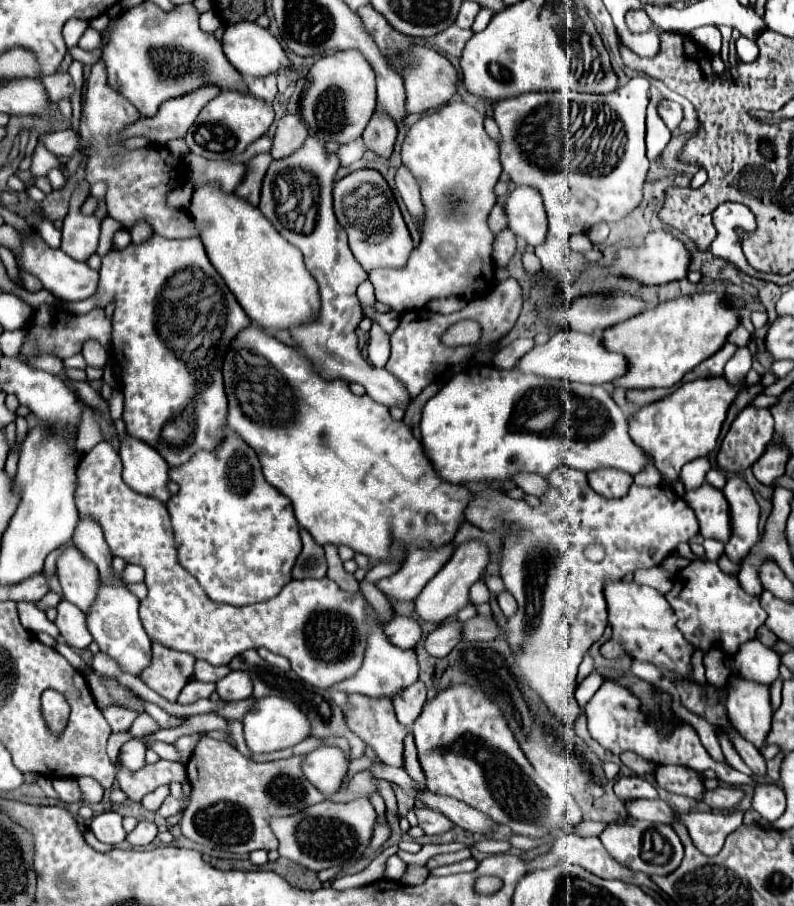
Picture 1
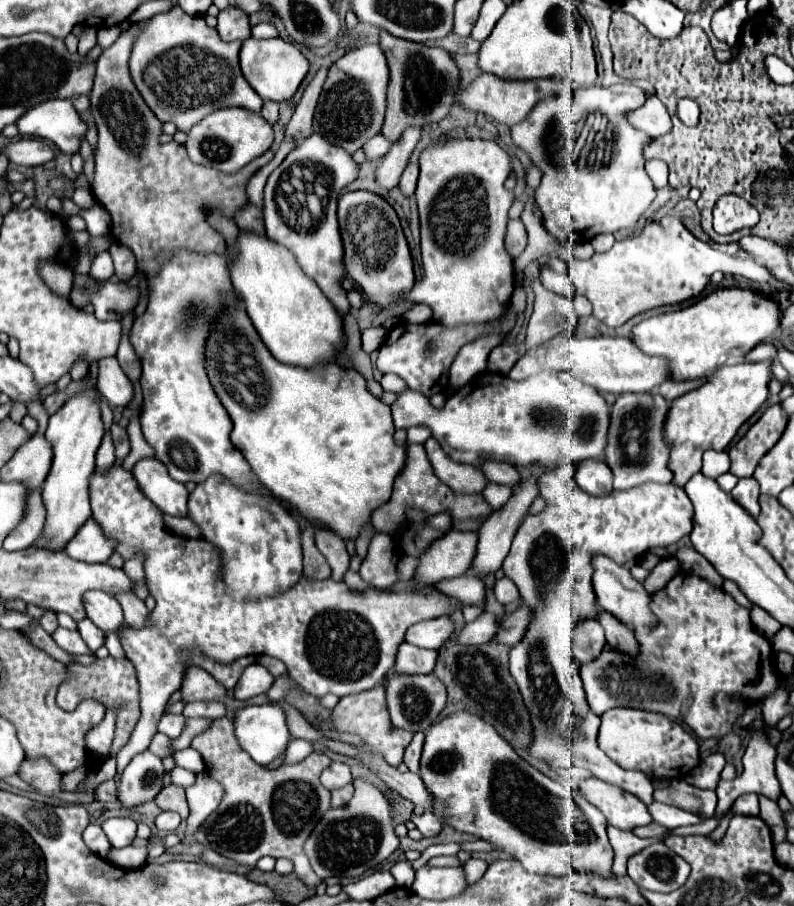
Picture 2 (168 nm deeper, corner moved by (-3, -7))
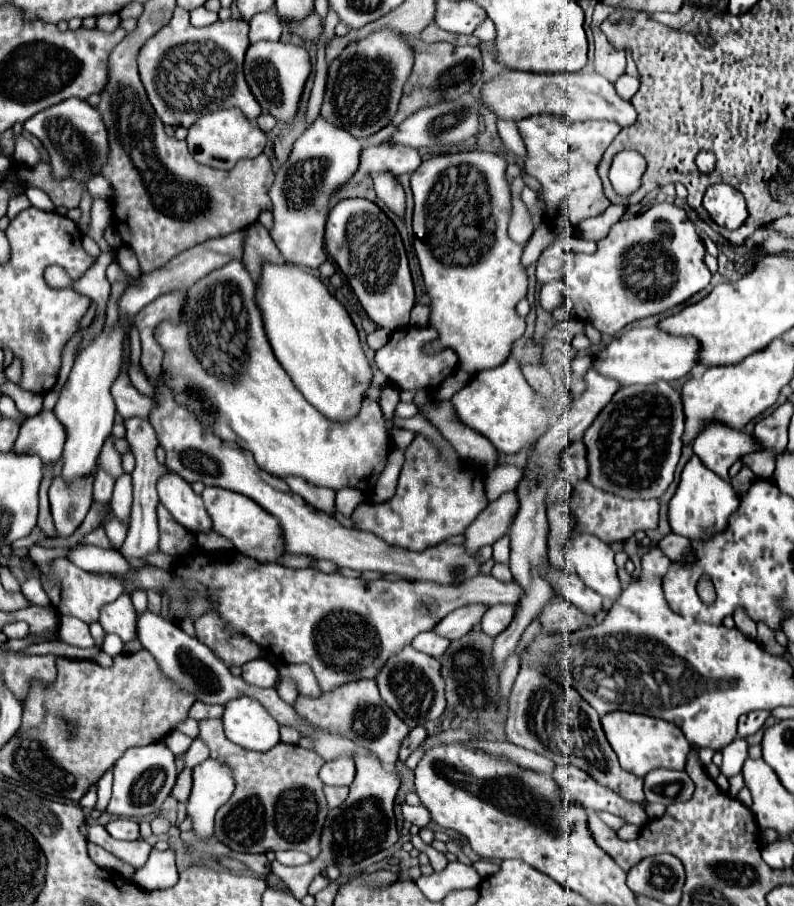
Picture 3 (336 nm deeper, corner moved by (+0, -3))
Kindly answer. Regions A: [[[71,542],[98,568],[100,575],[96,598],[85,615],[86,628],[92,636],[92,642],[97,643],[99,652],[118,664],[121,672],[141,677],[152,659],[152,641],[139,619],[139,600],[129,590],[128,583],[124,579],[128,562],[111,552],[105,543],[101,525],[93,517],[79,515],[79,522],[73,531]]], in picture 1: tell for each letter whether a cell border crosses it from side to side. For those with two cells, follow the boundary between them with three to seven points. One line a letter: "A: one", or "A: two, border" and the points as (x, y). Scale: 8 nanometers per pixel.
A: two, border (114, 555), (110, 559), (109, 564), (111, 579), (100, 579)

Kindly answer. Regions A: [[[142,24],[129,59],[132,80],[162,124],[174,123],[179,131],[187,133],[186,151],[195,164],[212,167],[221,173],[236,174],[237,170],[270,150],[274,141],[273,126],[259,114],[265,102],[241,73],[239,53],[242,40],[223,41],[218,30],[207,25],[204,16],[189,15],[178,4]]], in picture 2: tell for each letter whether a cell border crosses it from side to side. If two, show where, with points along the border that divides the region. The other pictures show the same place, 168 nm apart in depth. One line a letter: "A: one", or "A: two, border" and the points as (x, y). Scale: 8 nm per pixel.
A: two, border (258, 113), (240, 106), (219, 108), (209, 112), (194, 124), (187, 134)

